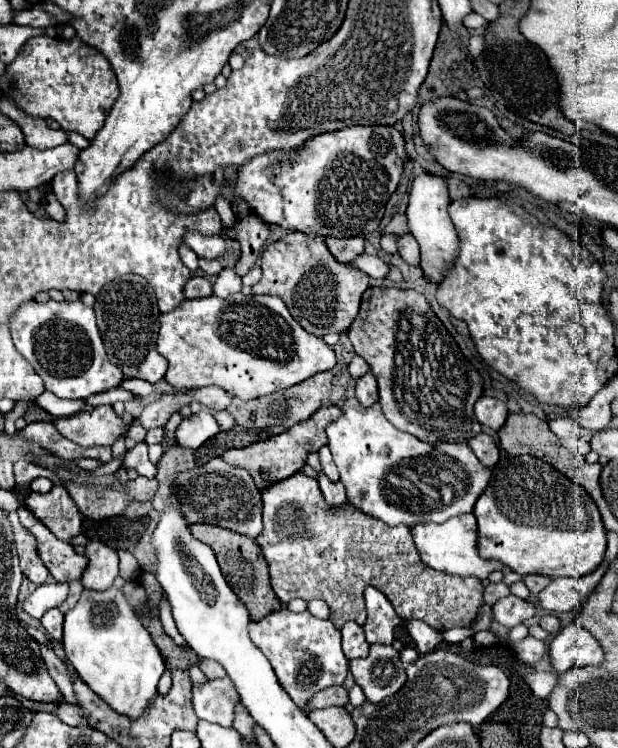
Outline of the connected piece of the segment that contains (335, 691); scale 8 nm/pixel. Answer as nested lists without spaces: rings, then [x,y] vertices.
[[[330,686],[330,688],[316,692],[308,700],[306,708],[316,710],[316,708],[330,708],[330,706],[344,706],[346,702],[348,702],[348,692],[342,686]]]

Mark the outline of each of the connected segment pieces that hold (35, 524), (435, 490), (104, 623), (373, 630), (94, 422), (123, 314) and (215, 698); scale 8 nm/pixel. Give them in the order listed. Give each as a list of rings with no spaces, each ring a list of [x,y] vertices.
[[[18,508],[20,522],[26,530],[30,530],[38,542],[38,552],[44,566],[56,578],[56,582],[70,582],[78,580],[88,566],[86,556],[74,552],[72,544],[58,540],[28,508]]]
[[[356,396],[346,398],[342,404],[342,418],[332,422],[326,428],[328,434],[328,446],[332,450],[334,462],[340,472],[340,482],[346,486],[348,502],[362,510],[364,514],[378,518],[390,526],[404,524],[408,528],[422,524],[422,522],[444,522],[450,520],[452,516],[458,514],[468,514],[472,512],[476,500],[484,492],[490,480],[490,468],[486,468],[470,450],[468,444],[458,442],[458,444],[448,444],[442,442],[438,446],[432,446],[428,442],[418,440],[412,434],[396,430],[386,416],[380,410],[380,404],[376,402],[374,406],[362,406]]]
[[[114,586],[104,592],[82,592],[76,606],[66,614],[62,644],[66,660],[78,676],[116,712],[138,718],[158,694],[156,688],[164,672],[164,660],[134,608]]]
[[[368,586],[364,592],[368,620],[364,624],[368,644],[392,644],[394,628],[400,624],[394,608],[388,604],[386,596],[376,588]]]
[[[96,406],[74,416],[56,418],[58,432],[80,446],[112,446],[122,434],[122,418],[114,414],[112,406]]]
[[[120,276],[106,284],[94,304],[98,328],[106,346],[108,360],[116,364],[126,378],[158,382],[166,374],[166,358],[158,354],[156,340],[160,330],[160,310],[154,288],[142,276]]]
[[[228,676],[192,688],[192,704],[196,716],[220,726],[232,726],[236,700],[240,698]]]

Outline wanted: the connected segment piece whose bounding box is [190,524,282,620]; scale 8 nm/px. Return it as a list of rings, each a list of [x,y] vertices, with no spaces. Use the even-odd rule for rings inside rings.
[[[194,524],[194,526],[190,526],[190,532],[196,540],[208,544],[214,550],[226,582],[230,584],[232,592],[242,600],[242,604],[248,608],[252,620],[262,620],[270,612],[278,612],[282,608],[278,596],[274,594],[274,590],[268,582],[268,564],[262,556],[260,546],[256,544],[256,540],[250,540],[242,534],[236,534],[236,532],[230,532],[230,530],[212,526],[212,524]]]

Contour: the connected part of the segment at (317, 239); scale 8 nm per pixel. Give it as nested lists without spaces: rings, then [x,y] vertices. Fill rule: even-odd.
[[[288,232],[284,238],[270,244],[262,252],[260,266],[262,278],[252,292],[282,298],[294,320],[314,336],[346,332],[358,316],[362,294],[370,288],[368,274],[352,264],[338,262],[328,252],[322,236],[308,236],[304,232]]]

